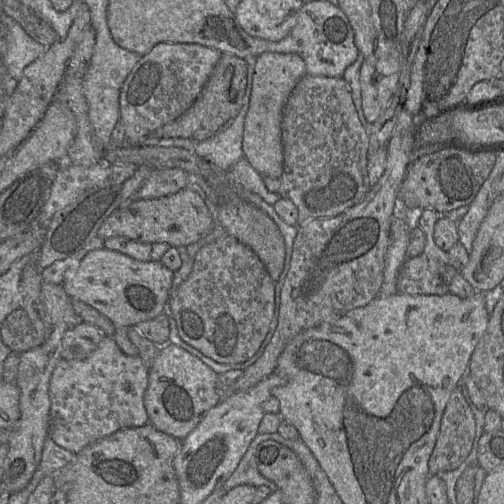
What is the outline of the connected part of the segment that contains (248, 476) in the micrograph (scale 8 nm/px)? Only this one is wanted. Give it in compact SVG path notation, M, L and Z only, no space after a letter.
M279 432L274 433L266 433L261 434L257 433L255 438L250 443L248 449L246 450L245 454L241 458L237 468L234 472L229 476L229 478L224 482L222 488L225 492L229 491L230 489L243 484L252 485L254 487L257 486L266 486L272 492L277 491L278 487L275 483L270 481L269 479L265 478L258 470L257 464L255 461L255 453L257 446L262 443L263 441L267 441L268 438L276 438L283 443L283 440L292 442L292 443L305 443L299 439L286 439L279 434Z

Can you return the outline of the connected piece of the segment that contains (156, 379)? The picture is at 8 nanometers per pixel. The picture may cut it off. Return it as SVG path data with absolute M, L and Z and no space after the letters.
M171 342L160 346L158 355L148 369L148 386L143 397L148 423L182 441L203 416L221 402L217 379L217 373L185 349Z

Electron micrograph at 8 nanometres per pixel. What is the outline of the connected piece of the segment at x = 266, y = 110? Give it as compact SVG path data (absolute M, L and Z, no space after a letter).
M264 52L256 59L242 150L244 157L262 176L280 178L283 173L282 114L292 90L306 73L304 60L295 53Z

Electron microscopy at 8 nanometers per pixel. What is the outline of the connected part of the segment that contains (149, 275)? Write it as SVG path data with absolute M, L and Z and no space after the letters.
M107 248L92 250L64 273L63 287L72 299L80 300L108 317L115 326L113 339L129 356L139 355L128 337L128 328L167 310L174 272L160 261L138 261Z

